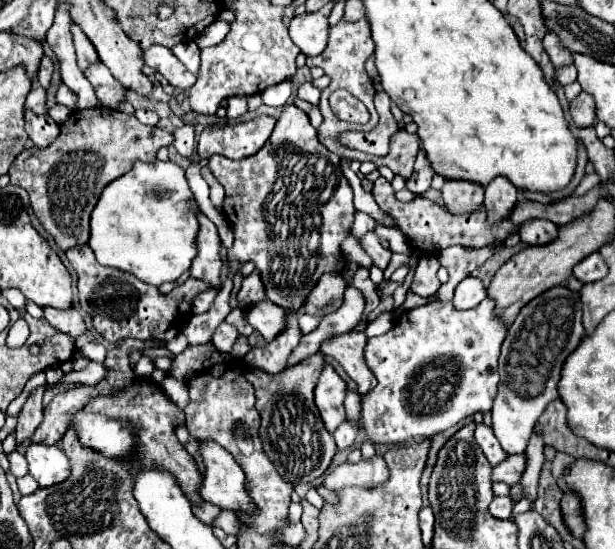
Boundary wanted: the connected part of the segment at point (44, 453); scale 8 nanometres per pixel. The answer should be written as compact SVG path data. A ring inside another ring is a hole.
M30 443L24 453L28 461L28 473L38 481L40 487L50 487L68 477L68 459L58 445Z

